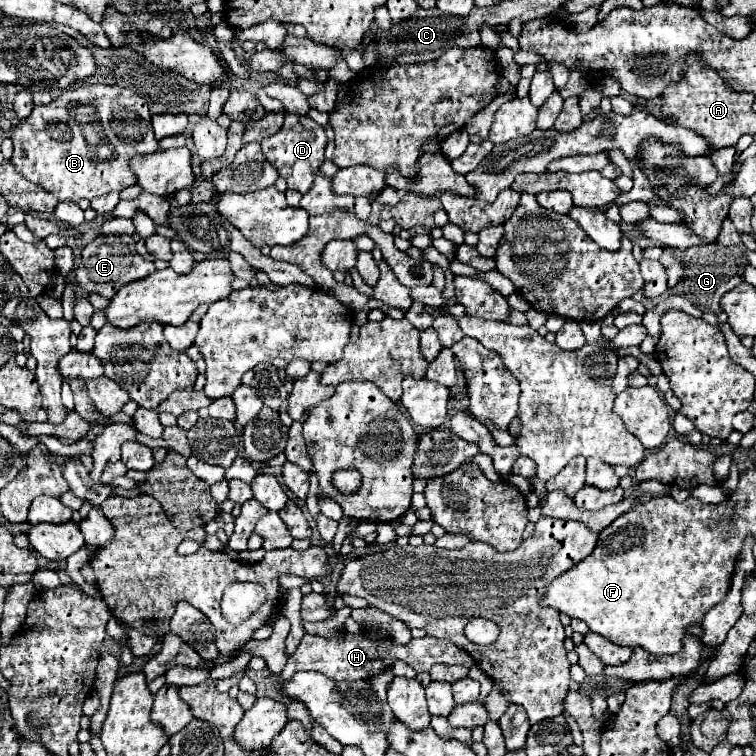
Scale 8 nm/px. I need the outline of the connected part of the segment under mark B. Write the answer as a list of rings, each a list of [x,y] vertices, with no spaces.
[[[85,83],[79,85],[77,89],[65,89],[49,105],[35,105],[33,113],[27,119],[15,123],[11,139],[13,139],[11,163],[17,167],[17,171],[25,179],[45,187],[45,191],[53,193],[59,201],[75,201],[75,203],[81,199],[91,201],[111,191],[121,191],[125,187],[135,185],[137,179],[129,171],[129,159],[141,153],[159,151],[159,141],[153,135],[147,101],[133,89],[103,83],[97,85]]]

